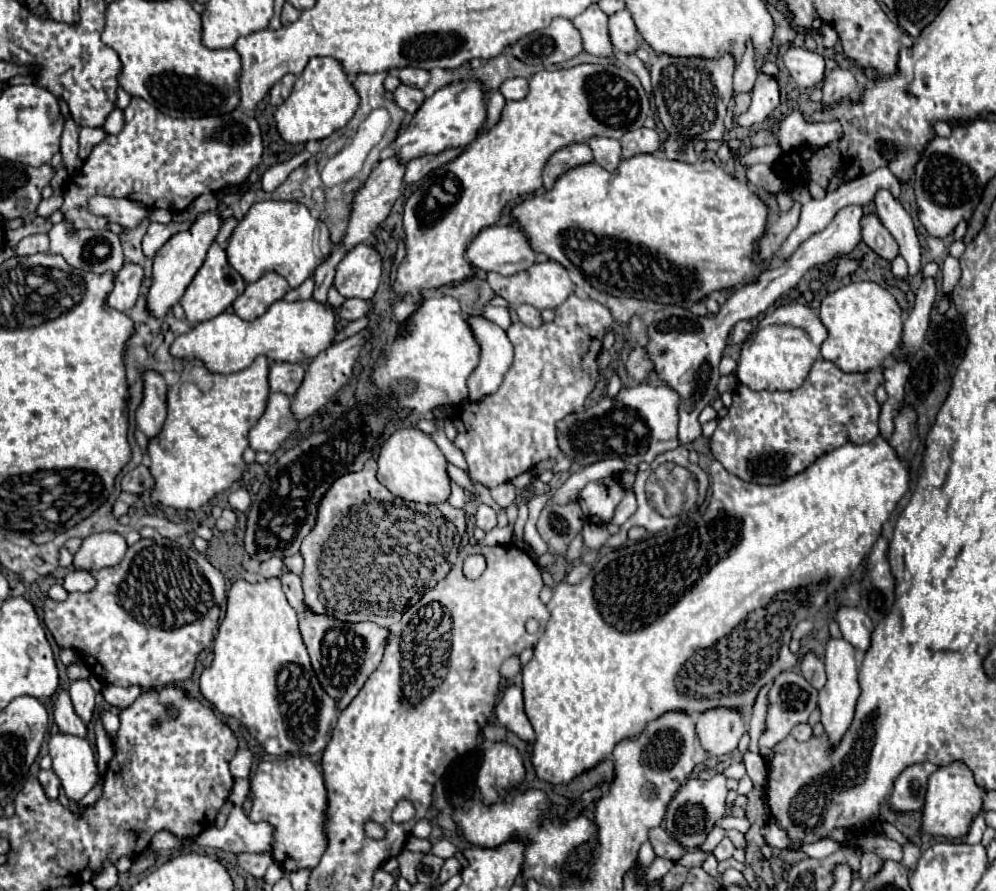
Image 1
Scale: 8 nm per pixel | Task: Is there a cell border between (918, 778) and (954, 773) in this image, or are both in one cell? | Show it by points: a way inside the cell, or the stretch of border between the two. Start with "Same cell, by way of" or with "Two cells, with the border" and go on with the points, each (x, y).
Two cells, with the border (921, 812), (923, 811), (923, 806), (925, 803), (928, 779), (930, 778), (930, 775), (932, 775), (932, 773), (935, 773), (939, 768)

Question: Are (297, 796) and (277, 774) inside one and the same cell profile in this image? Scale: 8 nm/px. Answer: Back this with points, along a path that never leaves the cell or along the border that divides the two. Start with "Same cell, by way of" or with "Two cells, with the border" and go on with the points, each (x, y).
Same cell, by way of (294, 796), (294, 787), (286, 774)

